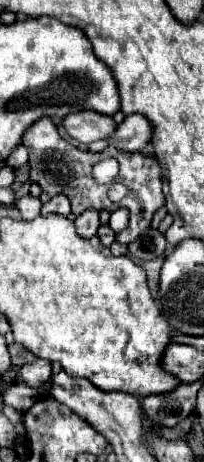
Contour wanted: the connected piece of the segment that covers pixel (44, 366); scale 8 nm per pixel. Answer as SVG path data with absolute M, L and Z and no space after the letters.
M36 358L34 362L24 364L24 366L20 368L20 374L22 374L22 380L24 380L30 388L40 388L42 382L52 376L52 364L50 364L50 360L40 360L40 358Z

